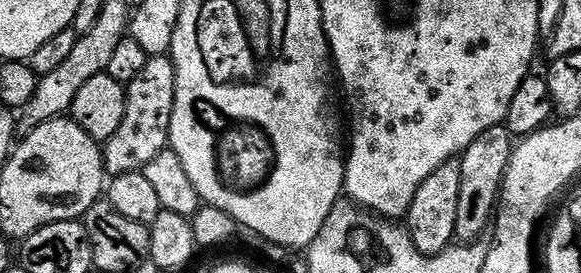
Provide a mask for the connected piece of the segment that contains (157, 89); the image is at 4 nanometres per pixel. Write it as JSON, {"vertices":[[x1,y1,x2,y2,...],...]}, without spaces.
{"vertices":[[150,56,143,72,128,82,125,94,125,116,120,127,107,142,104,142,102,157,105,161,105,171,108,176,140,172,147,162,154,161,168,148,167,117,173,110,175,99,175,75,168,56]]}

